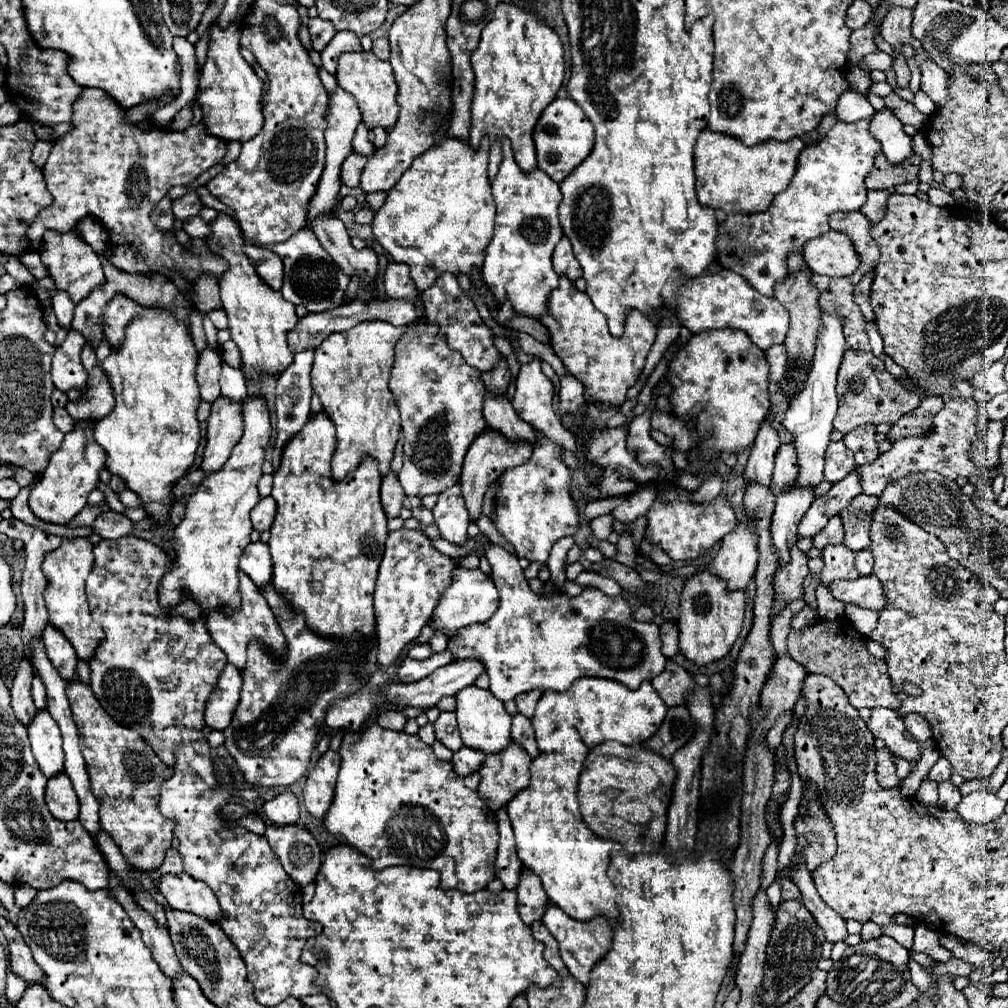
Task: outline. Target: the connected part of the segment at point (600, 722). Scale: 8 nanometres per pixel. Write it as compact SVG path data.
M582 676L580 680L574 680L574 684L566 692L554 692L554 690L544 692L536 704L536 714L532 718L532 724L536 728L542 718L550 718L550 720L564 718L580 732L588 748L604 740L636 744L648 740L660 728L666 710L668 706L664 704L664 700L660 700L650 680L644 680L644 684L640 684L638 690L630 690L624 688L624 684L616 684L616 680Z

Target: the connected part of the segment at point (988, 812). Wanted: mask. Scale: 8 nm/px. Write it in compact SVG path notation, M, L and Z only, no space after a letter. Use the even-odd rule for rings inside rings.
M978 790L968 796L962 796L956 812L968 824L990 824L1004 812L1006 802L990 794L988 790Z

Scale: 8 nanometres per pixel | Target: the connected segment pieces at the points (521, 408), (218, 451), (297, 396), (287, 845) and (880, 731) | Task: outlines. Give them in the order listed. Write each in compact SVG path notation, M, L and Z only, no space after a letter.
M534 356L532 362L522 364L522 368L520 368L520 374L518 374L518 378L516 378L516 394L514 394L512 406L514 406L514 410L520 414L520 418L526 420L532 428L540 430L540 432L546 434L552 442L564 446L566 450L578 454L578 450L580 450L580 448L578 448L578 442L576 442L576 438L572 436L572 432L568 432L568 430L562 426L560 418L554 414L554 410L552 410L552 400L554 400L554 384L552 384L552 382L544 376L544 372L542 372L542 358L540 358L540 356Z
M218 398L212 404L212 414L206 428L206 448L200 470L210 476L228 460L232 448L242 438L242 408L240 402Z
M300 352L294 356L294 362L278 378L276 386L276 414L278 414L278 436L276 436L276 454L274 470L280 464L282 446L304 426L310 414L310 366L312 352Z
M296 824L266 826L266 840L280 858L286 874L300 886L314 882L322 864L322 850L314 834Z
M872 708L872 716L868 720L868 728L876 738L886 742L886 748L906 760L920 758L920 744L916 740L904 738L904 722L902 716L892 712L890 708Z

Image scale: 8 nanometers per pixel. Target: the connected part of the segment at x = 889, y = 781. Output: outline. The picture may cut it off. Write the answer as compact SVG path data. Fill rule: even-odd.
M886 748L876 750L876 776L878 776L878 784L882 788L894 788L898 784L896 768L894 768L894 762Z

